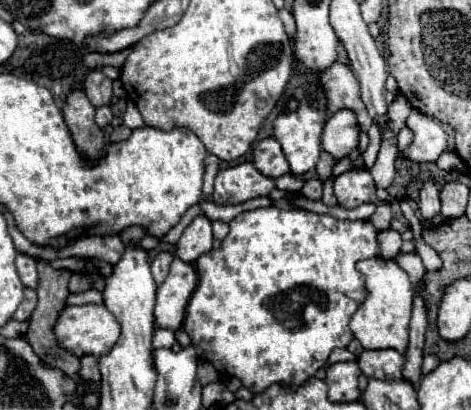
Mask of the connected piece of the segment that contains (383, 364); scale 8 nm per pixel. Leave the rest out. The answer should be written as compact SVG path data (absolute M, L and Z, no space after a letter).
M385 348L385 350L363 350L363 354L357 360L361 372L367 378L379 378L385 382L397 382L403 380L403 364L405 354Z

